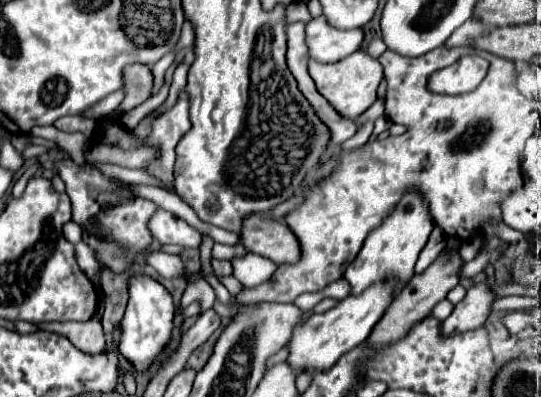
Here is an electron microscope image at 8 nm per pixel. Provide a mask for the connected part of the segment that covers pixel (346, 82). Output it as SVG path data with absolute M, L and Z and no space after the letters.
M357 50L335 64L317 64L317 60L309 60L309 74L315 80L317 90L333 104L339 114L347 118L357 118L377 100L377 88L385 78L379 60L373 58L367 50Z

